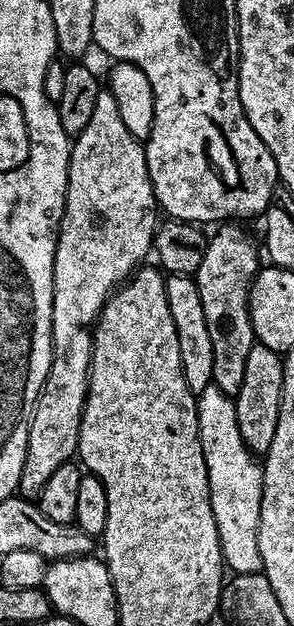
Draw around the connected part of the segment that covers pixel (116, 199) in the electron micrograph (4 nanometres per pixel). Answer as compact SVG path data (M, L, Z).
M108 89L99 90L96 97L92 117L88 120L88 129L81 131L73 140L70 148L70 168L68 169L68 185L66 186L66 208L62 214L62 225L58 228L58 244L54 254L54 272L52 273L52 365L48 369L48 377L44 381L42 391L38 395L38 400L34 406L34 416L28 429L28 449L24 457L24 469L20 473L17 494L23 499L31 501L37 500L38 494L48 485L48 480L52 478L52 473L60 469L60 465L71 462L78 454L78 438L80 437L80 421L84 413L86 404L86 391L90 387L90 358L92 357L92 345L94 344L94 325L98 322L98 315L102 312L102 306L114 294L115 290L122 286L139 266L147 262L146 254L151 254L154 245L154 233L160 226L160 208L158 200L154 197L152 181L148 177L148 165L146 164L146 148L132 133L128 133L128 128L124 126L124 121L120 121L120 108L116 106L116 97Z

